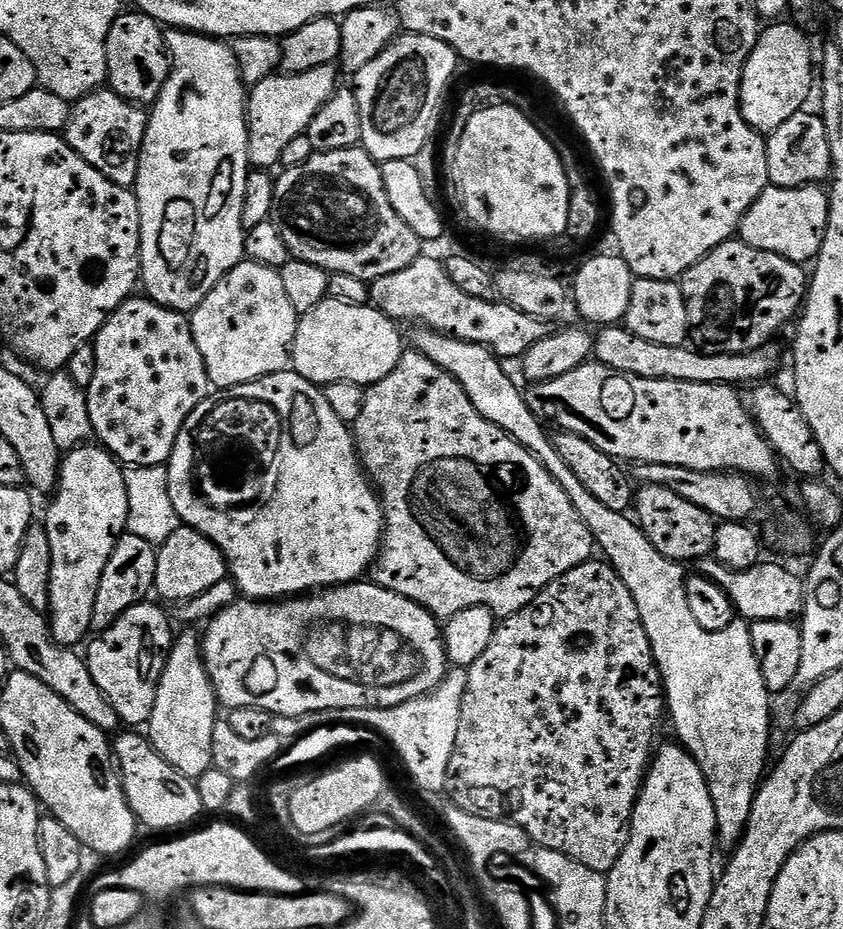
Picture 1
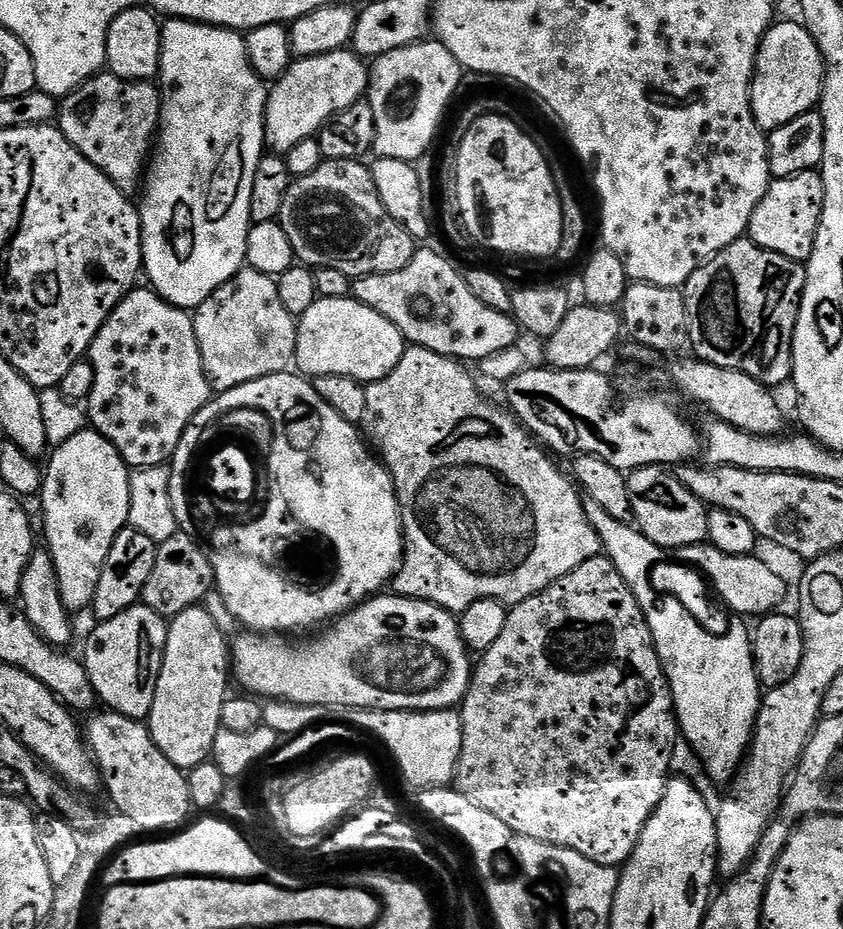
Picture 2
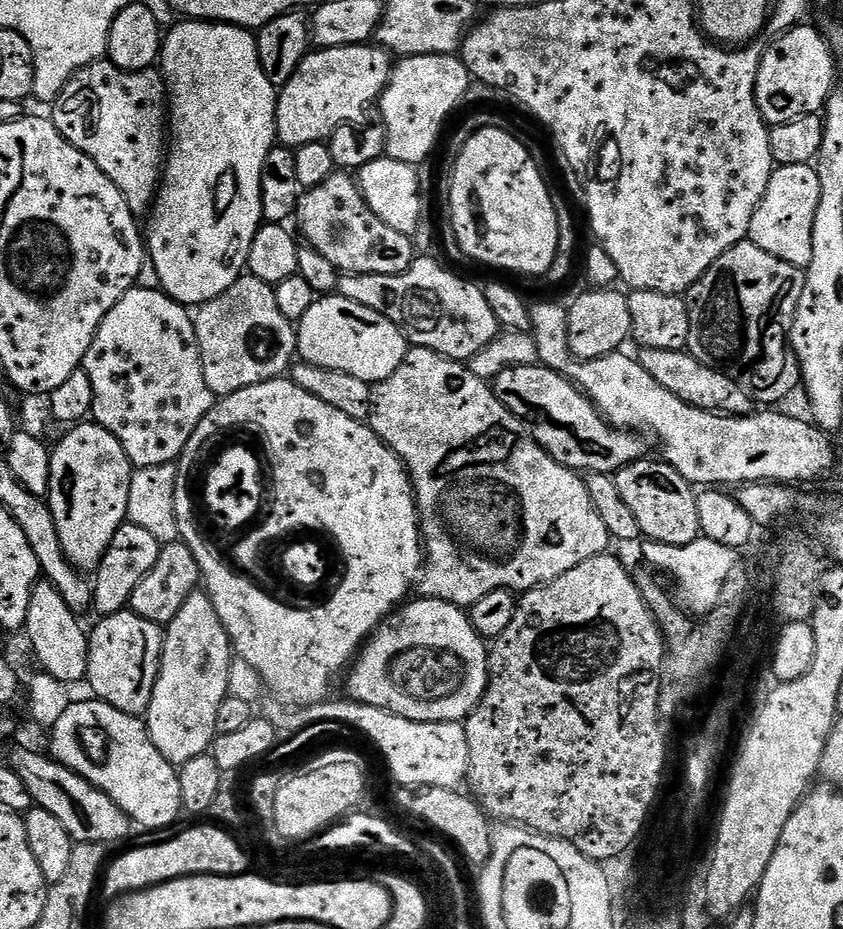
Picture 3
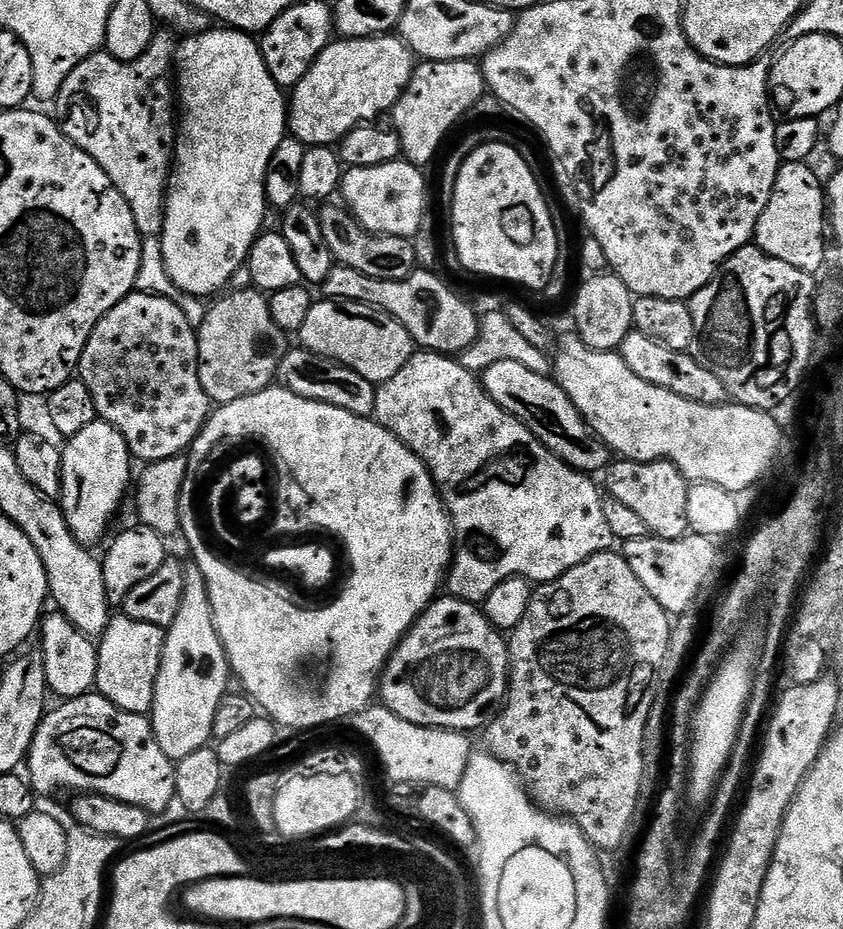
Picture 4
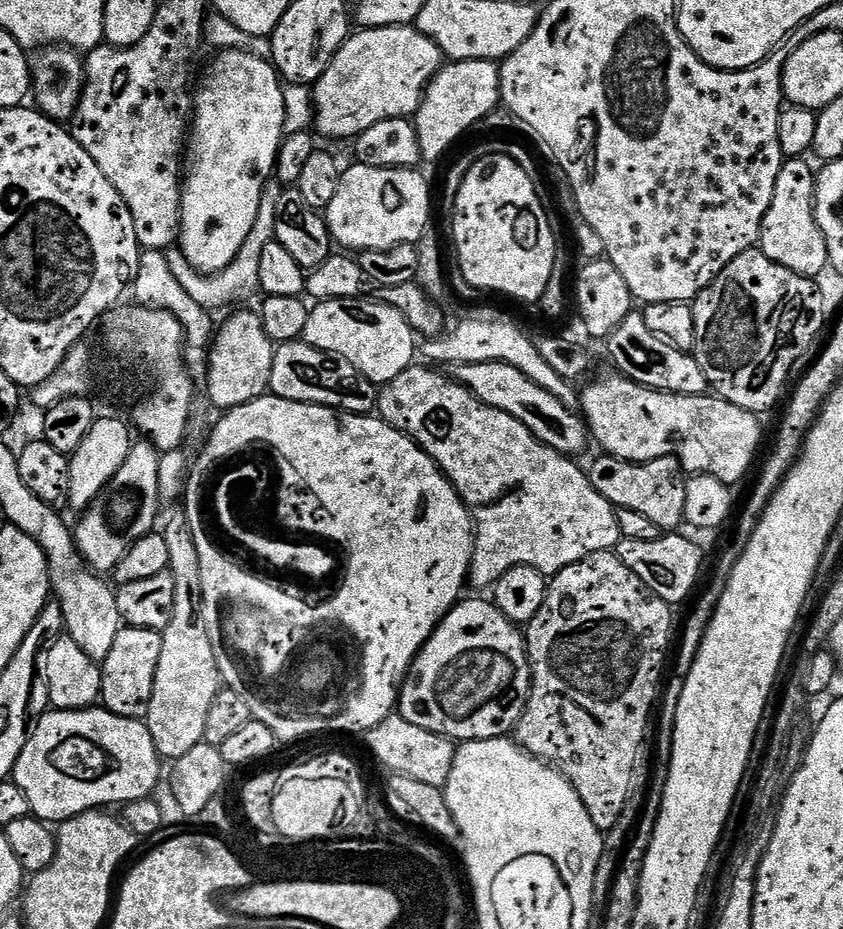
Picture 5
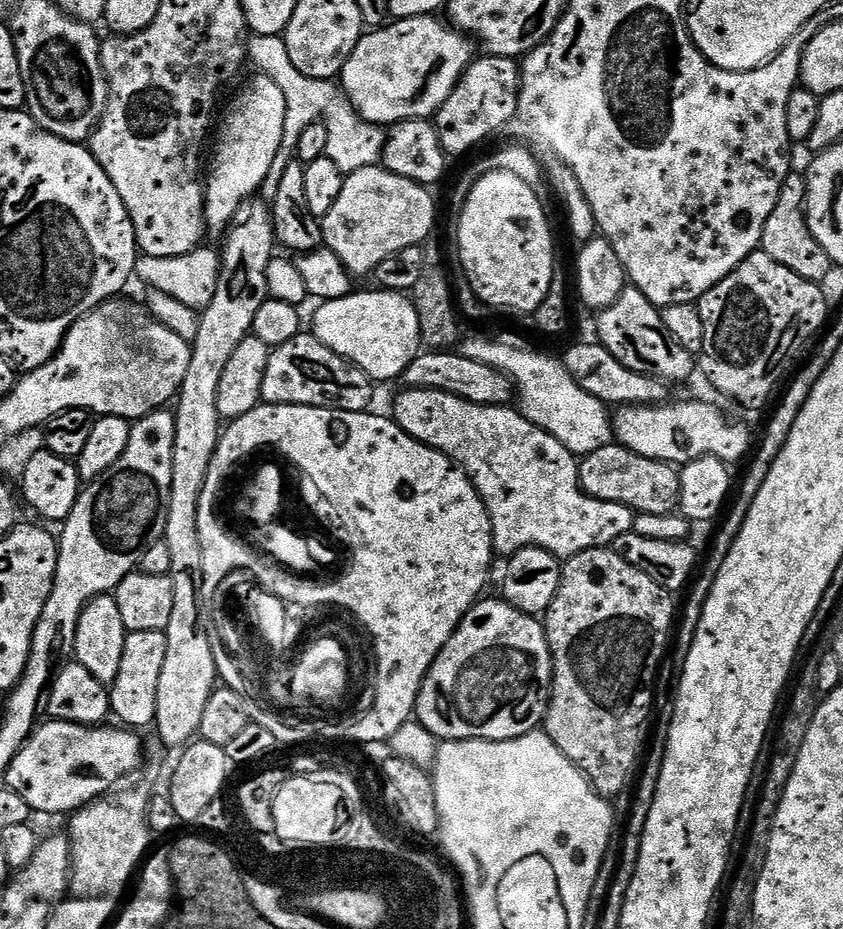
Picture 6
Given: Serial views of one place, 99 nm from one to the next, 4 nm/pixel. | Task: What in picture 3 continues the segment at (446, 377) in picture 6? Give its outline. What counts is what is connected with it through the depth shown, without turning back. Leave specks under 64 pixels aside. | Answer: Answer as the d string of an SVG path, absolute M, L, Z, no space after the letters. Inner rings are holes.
M539 363L521 368L507 368L494 381L498 402L528 425L533 438L551 456L567 468L581 473L606 472L615 474L635 460L645 459L641 437L631 430L613 428L591 400L565 376Z

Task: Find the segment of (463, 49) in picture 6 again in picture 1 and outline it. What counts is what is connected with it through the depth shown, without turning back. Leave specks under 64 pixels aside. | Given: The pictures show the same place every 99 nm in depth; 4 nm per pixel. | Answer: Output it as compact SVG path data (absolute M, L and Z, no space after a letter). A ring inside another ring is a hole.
M331 64L305 72L289 72L251 85L248 94L248 162L256 170L272 170L279 165L282 150L294 138L305 135L314 114L338 87L337 69Z

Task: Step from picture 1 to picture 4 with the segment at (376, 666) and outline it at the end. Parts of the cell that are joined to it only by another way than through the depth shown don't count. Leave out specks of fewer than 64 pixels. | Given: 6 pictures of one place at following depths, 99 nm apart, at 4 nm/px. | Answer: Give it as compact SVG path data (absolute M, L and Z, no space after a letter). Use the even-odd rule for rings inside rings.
M444 594L432 601L432 605L416 619L416 625L392 651L378 681L378 696L385 708L406 722L472 734L475 728L485 727L496 696L503 697L507 693L508 665L507 639L484 617L483 611L475 604Z

